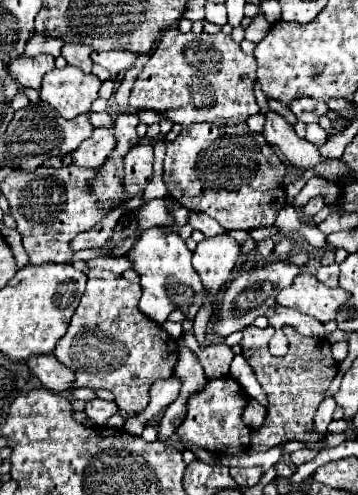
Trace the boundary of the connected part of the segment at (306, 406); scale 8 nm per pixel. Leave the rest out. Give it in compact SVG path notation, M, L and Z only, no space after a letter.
M249 326L245 328L243 340L241 340L243 356L247 358L259 384L269 396L265 422L261 428L253 430L251 448L257 452L265 452L265 450L284 443L285 440L301 440L309 448L323 450L323 444L321 444L323 436L313 434L313 414L323 400L323 392L329 388L331 380L335 378L339 364L333 360L331 344L325 338L303 336L291 326L283 326L281 330L289 340L289 352L283 358L271 356L269 352L269 340L275 334L273 326L267 326L263 330Z

